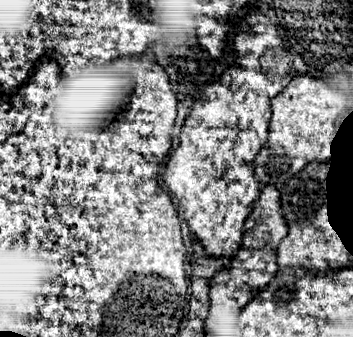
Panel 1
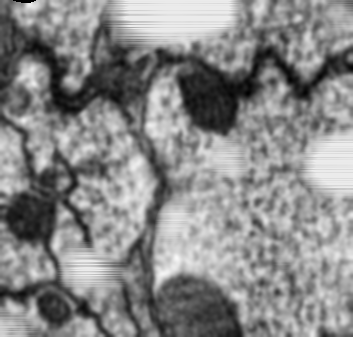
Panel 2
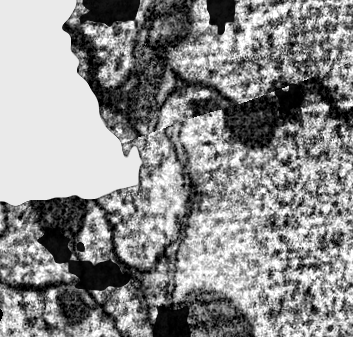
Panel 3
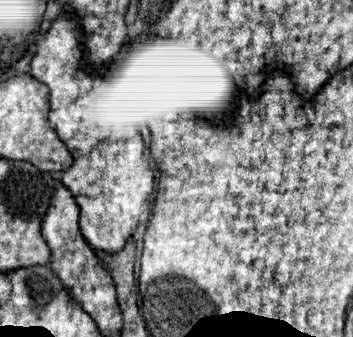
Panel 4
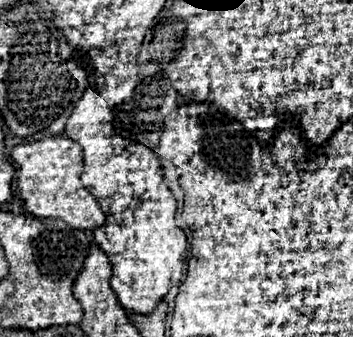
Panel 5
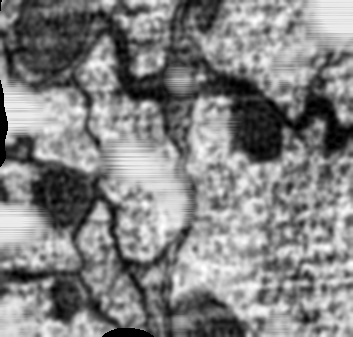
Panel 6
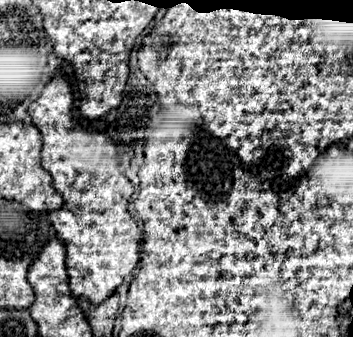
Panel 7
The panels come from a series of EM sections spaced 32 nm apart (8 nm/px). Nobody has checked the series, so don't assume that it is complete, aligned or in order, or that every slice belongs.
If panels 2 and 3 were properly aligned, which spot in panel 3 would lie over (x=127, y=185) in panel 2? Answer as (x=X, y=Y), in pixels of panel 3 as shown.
(x=159, y=190)

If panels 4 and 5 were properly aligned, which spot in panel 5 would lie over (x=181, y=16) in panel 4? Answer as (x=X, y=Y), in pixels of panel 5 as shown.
(x=193, y=58)

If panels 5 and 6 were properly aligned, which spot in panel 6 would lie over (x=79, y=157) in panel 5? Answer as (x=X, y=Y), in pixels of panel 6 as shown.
(x=87, y=104)

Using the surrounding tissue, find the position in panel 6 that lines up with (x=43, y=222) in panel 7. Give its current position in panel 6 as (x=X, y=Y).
(x=91, y=188)

